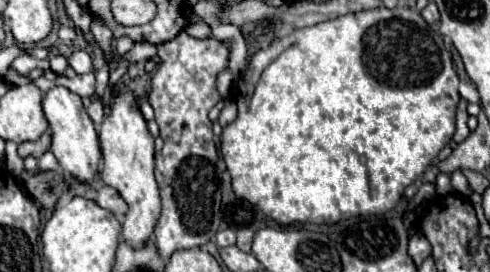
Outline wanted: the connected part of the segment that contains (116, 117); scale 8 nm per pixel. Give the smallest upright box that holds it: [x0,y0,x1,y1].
[98,92,160,246]

